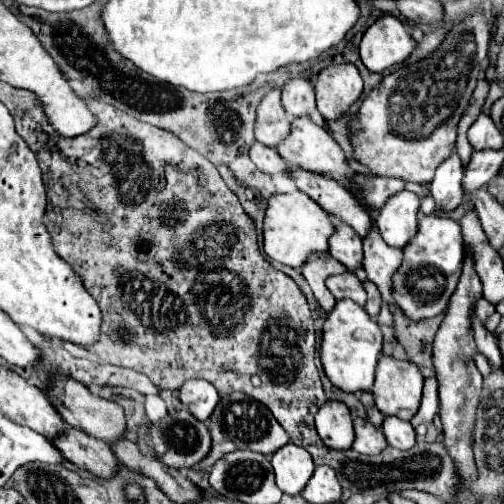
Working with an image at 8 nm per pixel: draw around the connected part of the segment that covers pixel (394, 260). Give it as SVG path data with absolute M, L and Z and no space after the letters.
M376 223L362 239L364 243L364 271L372 283L380 289L384 301L392 303L392 275L400 267L402 251L396 247L388 247L378 233Z

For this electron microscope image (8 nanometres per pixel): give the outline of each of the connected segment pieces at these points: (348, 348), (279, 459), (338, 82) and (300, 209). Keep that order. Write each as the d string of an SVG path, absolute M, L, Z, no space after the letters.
M352 299L336 301L334 309L328 313L324 321L322 343L320 343L320 361L332 385L348 393L370 391L380 351L382 351L380 327L370 319L364 307L356 305Z
M288 443L274 453L272 467L276 475L276 485L288 495L298 495L314 473L310 453L294 443Z
M352 63L324 67L316 81L316 105L324 119L338 119L362 93L362 77Z
M302 191L294 193L282 193L282 195L270 195L266 217L264 217L264 253L290 267L302 267L304 259L308 259L310 253L326 251L328 249L328 235L332 235L332 221L330 215L308 195Z

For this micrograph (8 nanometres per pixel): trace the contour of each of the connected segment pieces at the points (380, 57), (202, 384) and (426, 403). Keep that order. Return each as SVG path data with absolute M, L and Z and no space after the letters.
M382 15L366 29L358 51L362 63L370 71L386 71L388 67L402 63L414 49L416 41L402 21L392 15Z
M186 381L178 389L178 399L188 407L188 411L196 419L200 419L204 423L208 423L208 419L212 415L212 409L220 401L218 391L208 381Z
M426 379L424 383L424 393L422 393L422 403L416 415L410 419L410 423L416 427L418 423L432 423L434 415L438 413L438 383L436 379Z

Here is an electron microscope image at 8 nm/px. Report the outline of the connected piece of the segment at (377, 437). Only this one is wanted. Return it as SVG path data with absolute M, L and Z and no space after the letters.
M354 419L354 431L356 431L356 439L352 443L352 449L364 455L378 455L388 443L382 435L380 429L372 427L372 423L368 419Z

